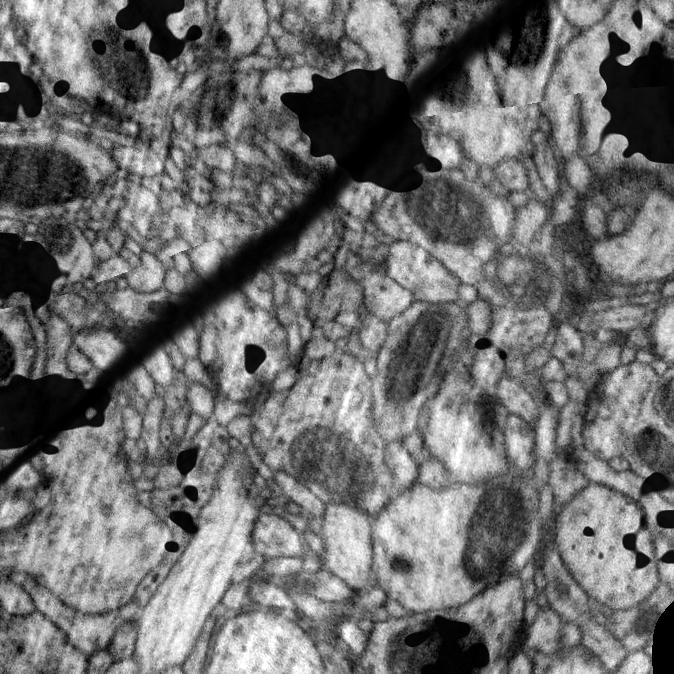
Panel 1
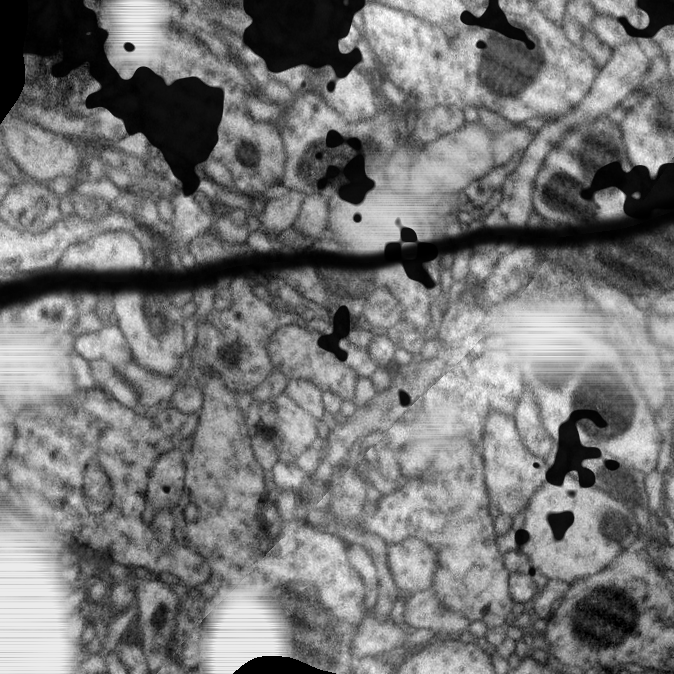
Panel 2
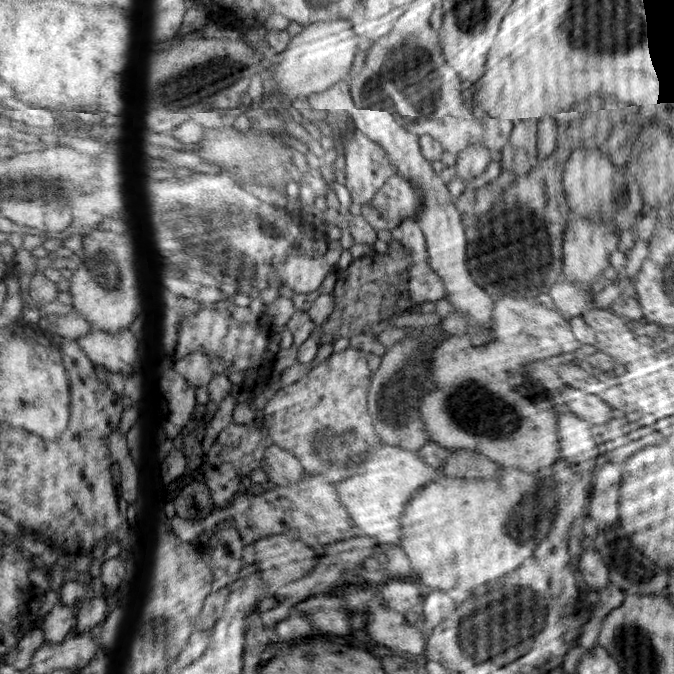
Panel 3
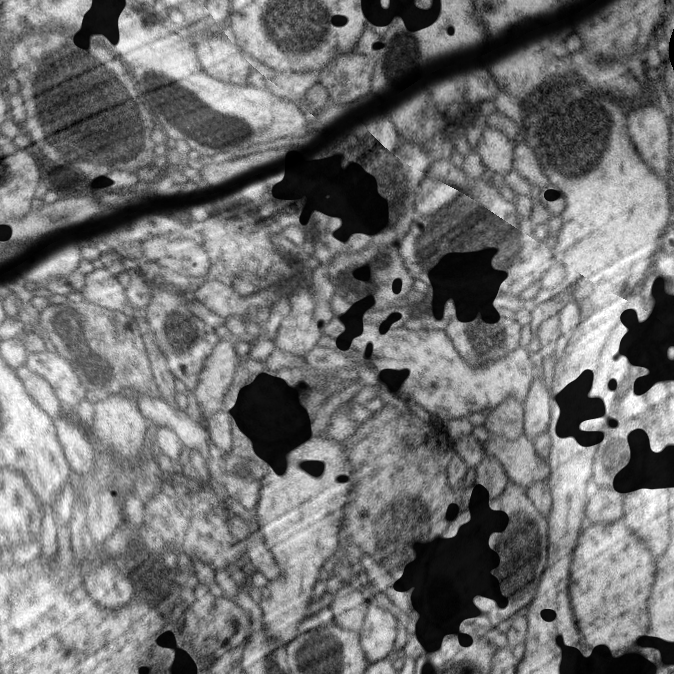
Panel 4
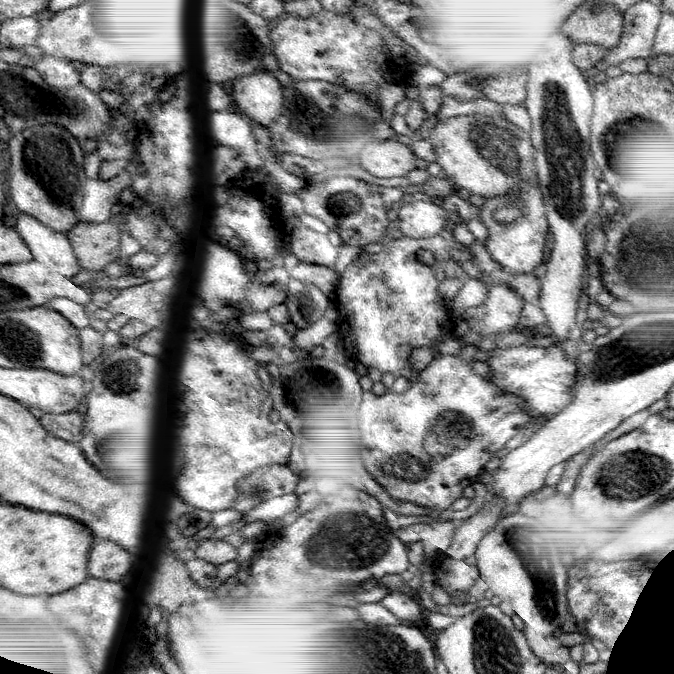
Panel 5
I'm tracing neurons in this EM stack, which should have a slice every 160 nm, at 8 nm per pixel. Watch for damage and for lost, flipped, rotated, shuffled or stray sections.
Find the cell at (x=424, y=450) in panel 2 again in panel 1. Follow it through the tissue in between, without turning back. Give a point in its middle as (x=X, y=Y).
(x=299, y=496)

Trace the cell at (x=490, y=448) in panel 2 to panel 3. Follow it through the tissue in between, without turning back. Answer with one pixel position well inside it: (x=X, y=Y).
(x=369, y=497)

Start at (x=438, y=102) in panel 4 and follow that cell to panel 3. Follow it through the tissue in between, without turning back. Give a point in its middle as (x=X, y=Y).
(x=406, y=89)

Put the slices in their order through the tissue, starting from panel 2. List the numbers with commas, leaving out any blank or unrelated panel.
2, 3, 1, 4, 5

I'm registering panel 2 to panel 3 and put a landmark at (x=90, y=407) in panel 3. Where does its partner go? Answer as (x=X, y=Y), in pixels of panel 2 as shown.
(x=118, y=420)

